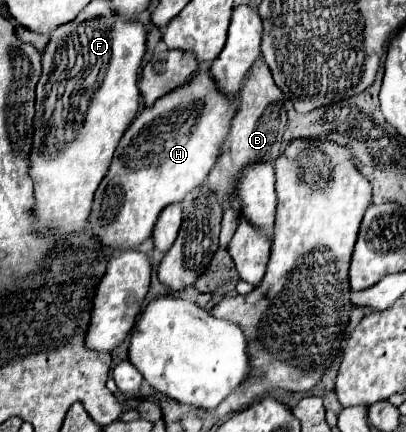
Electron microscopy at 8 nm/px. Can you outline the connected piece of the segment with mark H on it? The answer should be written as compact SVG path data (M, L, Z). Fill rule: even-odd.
M199 68L183 86L161 96L153 106L143 108L123 134L109 172L95 192L91 234L111 248L133 248L147 240L163 208L181 204L189 192L203 186L223 150L239 102L239 92L223 92L209 68Z

